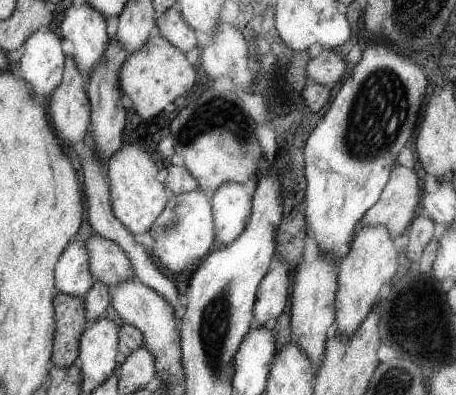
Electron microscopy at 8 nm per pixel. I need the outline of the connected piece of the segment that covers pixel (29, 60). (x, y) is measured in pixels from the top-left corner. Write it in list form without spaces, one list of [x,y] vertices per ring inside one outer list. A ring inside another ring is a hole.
[[[36,31],[22,46],[21,78],[30,82],[34,94],[46,96],[63,82],[64,50],[54,32]]]

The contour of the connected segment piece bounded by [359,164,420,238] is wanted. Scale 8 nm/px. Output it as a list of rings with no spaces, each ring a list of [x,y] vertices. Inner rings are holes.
[[[396,165],[391,179],[384,187],[382,198],[364,215],[359,227],[386,226],[392,238],[409,228],[420,202],[420,184],[416,182],[414,169]]]

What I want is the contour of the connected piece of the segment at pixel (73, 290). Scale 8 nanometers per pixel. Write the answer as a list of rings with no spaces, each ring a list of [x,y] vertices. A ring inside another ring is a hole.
[[[78,242],[70,243],[55,266],[55,286],[60,293],[84,296],[91,290],[95,277],[91,272],[88,248]]]

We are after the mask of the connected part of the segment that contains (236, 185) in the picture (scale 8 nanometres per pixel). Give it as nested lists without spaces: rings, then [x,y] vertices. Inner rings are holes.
[[[228,182],[212,191],[216,240],[220,240],[221,246],[234,243],[250,222],[252,200],[244,188],[240,182]]]

